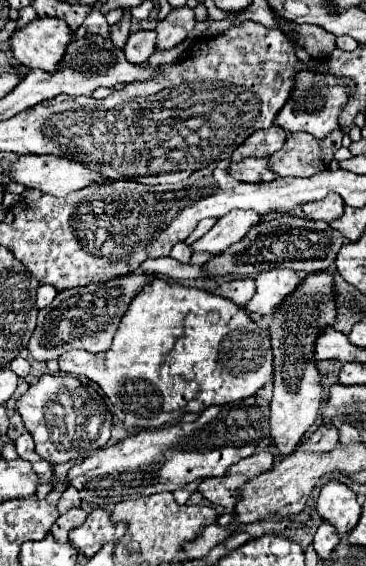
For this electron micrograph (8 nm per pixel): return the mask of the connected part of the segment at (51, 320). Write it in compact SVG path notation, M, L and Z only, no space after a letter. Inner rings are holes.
M128 275L120 279L110 279L106 283L94 283L78 289L68 289L58 293L52 307L38 313L38 327L30 337L28 353L36 361L58 359L66 349L86 349L92 353L108 351L112 337L120 323L120 317L128 309L134 295L152 279L152 275Z

